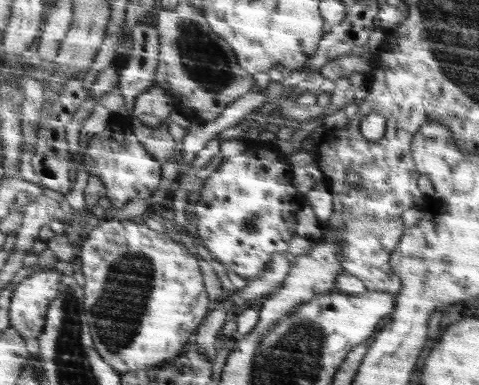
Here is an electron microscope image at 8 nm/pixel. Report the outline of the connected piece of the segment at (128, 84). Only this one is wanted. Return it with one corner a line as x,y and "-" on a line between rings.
139,24
131,30
133,50
119,77
121,94
125,99
124,106
130,114
135,97
156,82
157,55
159,55
159,39
155,27

